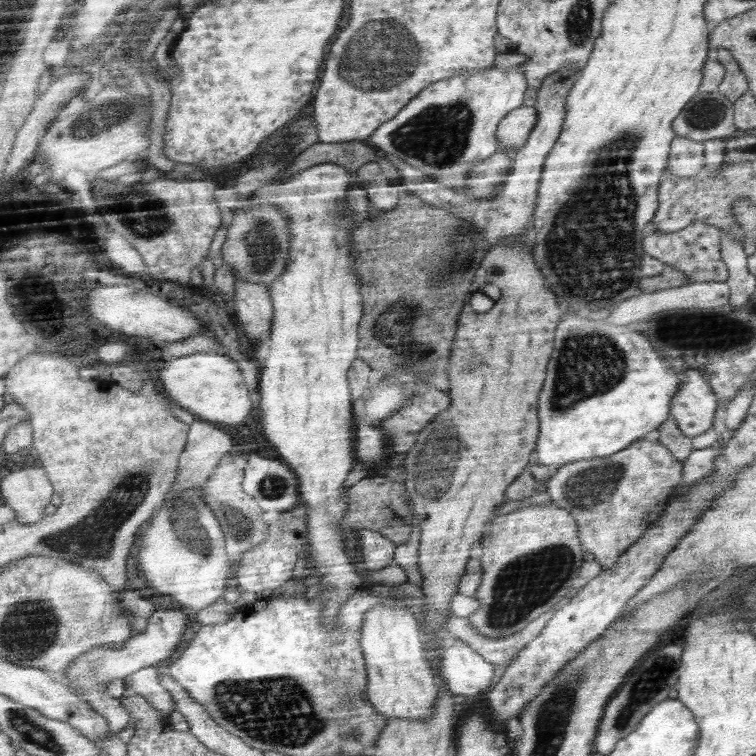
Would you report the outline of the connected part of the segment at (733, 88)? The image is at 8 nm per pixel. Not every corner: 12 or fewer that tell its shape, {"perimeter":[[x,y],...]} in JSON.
{"perimeter":[[731,52],[713,57],[725,68],[716,92],[733,104],[749,92],[748,79]]}

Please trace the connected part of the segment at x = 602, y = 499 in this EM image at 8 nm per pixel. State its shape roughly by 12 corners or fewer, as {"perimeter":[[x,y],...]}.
{"perimeter":[[642,438],[558,467],[552,503],[611,570],[657,524],[685,466]]}

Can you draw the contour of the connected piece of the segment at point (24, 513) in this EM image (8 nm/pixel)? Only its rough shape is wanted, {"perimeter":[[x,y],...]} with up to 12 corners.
{"perimeter":[[27,460],[4,472],[1,494],[18,522],[48,517],[56,488],[46,467]]}

